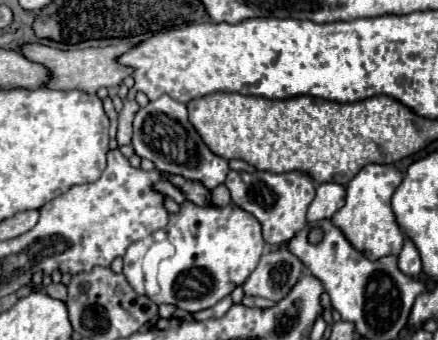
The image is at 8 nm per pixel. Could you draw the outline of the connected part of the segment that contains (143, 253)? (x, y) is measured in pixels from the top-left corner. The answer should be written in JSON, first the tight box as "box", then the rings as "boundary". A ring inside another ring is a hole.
{"box":[123,200,265,312],"boundary":[[[185,200],[179,204],[179,212],[171,214],[171,218],[177,218],[177,220],[171,220],[155,236],[151,234],[149,238],[131,244],[123,256],[123,274],[125,274],[127,282],[131,284],[131,288],[137,294],[149,296],[155,304],[173,304],[173,306],[187,310],[187,312],[199,312],[199,310],[211,308],[247,280],[247,276],[257,266],[261,252],[265,252],[265,242],[261,238],[259,220],[255,216],[249,216],[249,212],[245,212],[243,208],[239,208],[233,202],[219,208],[213,204],[197,206],[191,200]],[[155,246],[157,246],[157,258],[153,260],[153,264],[157,262],[155,272],[151,274],[151,278],[145,278],[143,264],[145,264],[149,250]]]}

